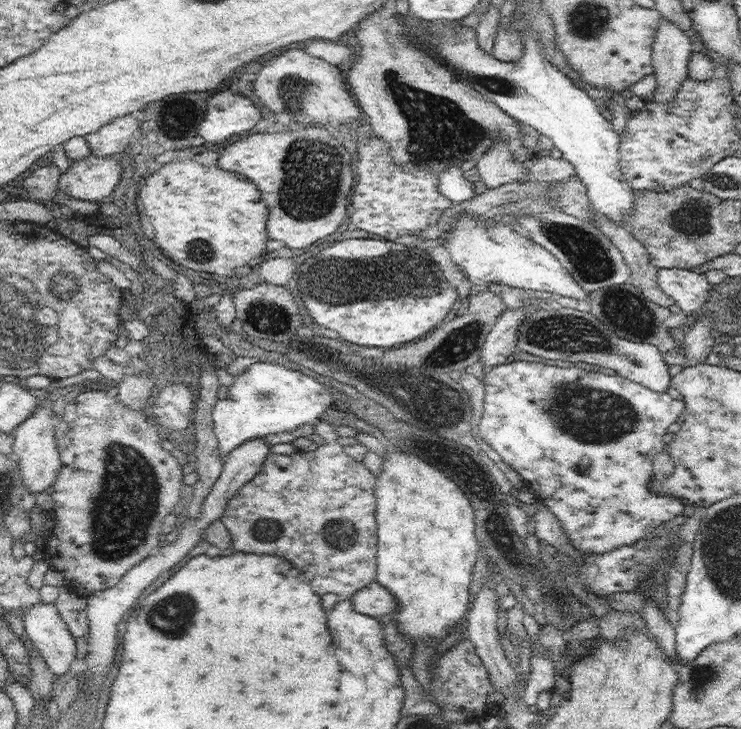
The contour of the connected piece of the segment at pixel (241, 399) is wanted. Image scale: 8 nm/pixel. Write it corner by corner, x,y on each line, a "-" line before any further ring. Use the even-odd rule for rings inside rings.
262,361
250,364
245,372
234,376
234,383
228,387
228,395
218,399
212,409
220,456
224,459
244,442
267,434
293,432
304,424
317,425
331,407
336,408
332,404
330,391
300,371

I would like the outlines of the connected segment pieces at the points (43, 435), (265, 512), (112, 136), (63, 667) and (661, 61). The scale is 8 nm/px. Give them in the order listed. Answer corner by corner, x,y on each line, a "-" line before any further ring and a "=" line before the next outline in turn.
47,394
43,398
42,404
38,404
38,408
32,412
32,416
23,420
13,432
13,454
18,458
22,482
24,482
24,488
26,488
27,493
36,494
48,491
59,475
62,462
56,447
56,432
54,432
52,425
52,414
55,411
59,411
60,404
53,402
=
323,442
315,452
297,451
289,455
270,452
260,472
230,498
220,519
229,531
236,551
284,556
310,580
316,594
334,592
339,600
350,599
358,590
376,580
376,482
378,478
374,473
362,461
352,458
338,443
=
127,116
108,122
100,130
85,135
86,142
92,150
94,156
114,156
122,152
132,139
132,134
138,128
138,120
134,116
=
40,601
33,604
23,615
23,623
26,634
35,644
37,651
45,660
48,668
51,669
56,677
66,674
70,670
70,664
76,657
75,636
68,628
68,625
62,620
56,605
51,602
=
662,17
656,29
656,39
652,43
656,90
652,94
654,102
669,104
674,93
680,89
682,81
689,76
688,63
692,55
692,39
678,24

